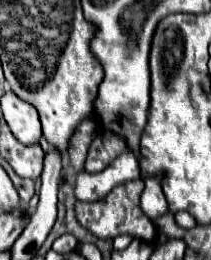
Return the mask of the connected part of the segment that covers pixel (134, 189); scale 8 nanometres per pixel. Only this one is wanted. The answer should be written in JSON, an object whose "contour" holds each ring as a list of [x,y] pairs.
{"contour":[[[143,180],[125,182],[117,188],[113,188],[107,196],[103,196],[97,202],[77,200],[75,216],[83,228],[87,228],[93,236],[97,236],[101,240],[109,240],[111,236],[119,236],[119,234],[131,234],[143,242],[155,242],[157,228],[155,228],[153,220],[149,220],[149,218],[145,218],[145,214],[141,214],[141,206],[139,206],[141,192],[143,192]]]}

